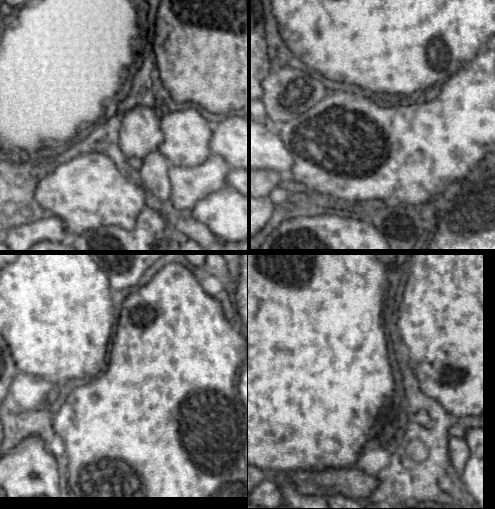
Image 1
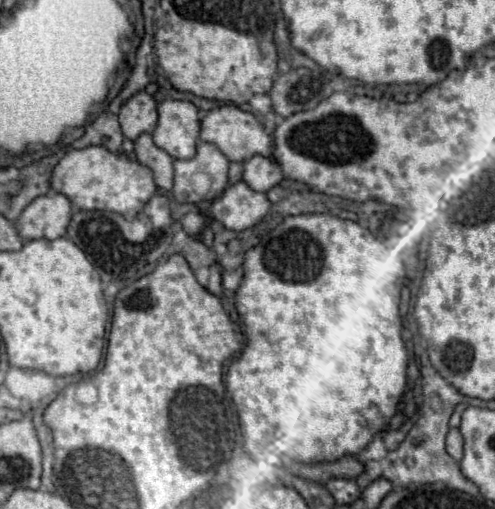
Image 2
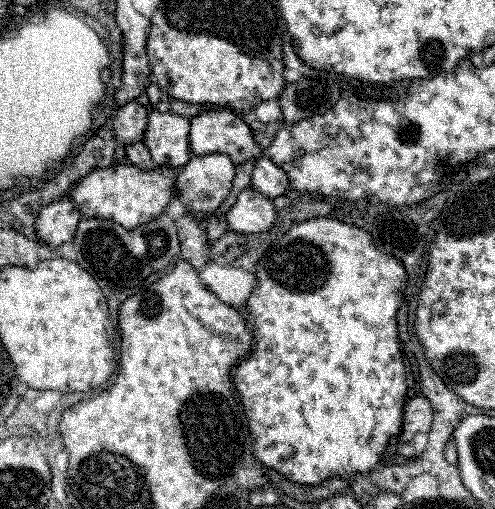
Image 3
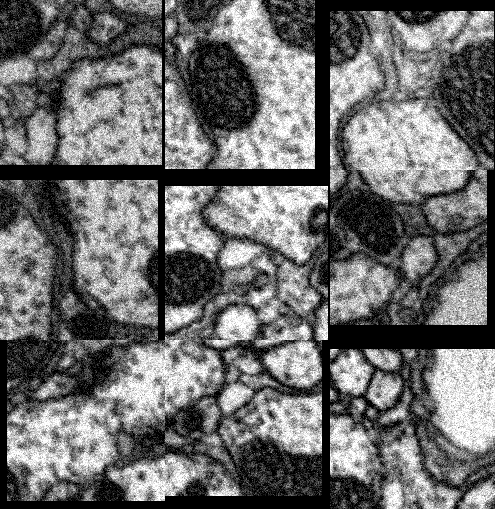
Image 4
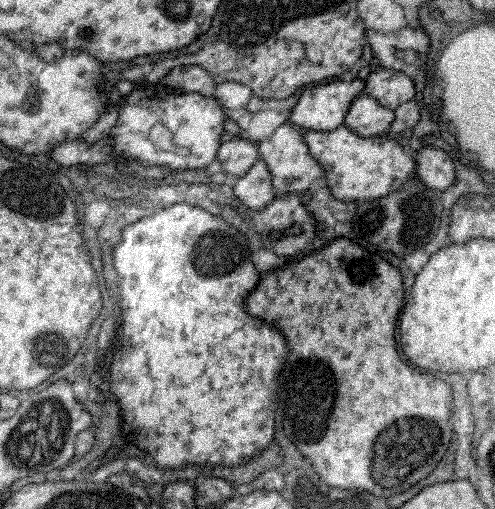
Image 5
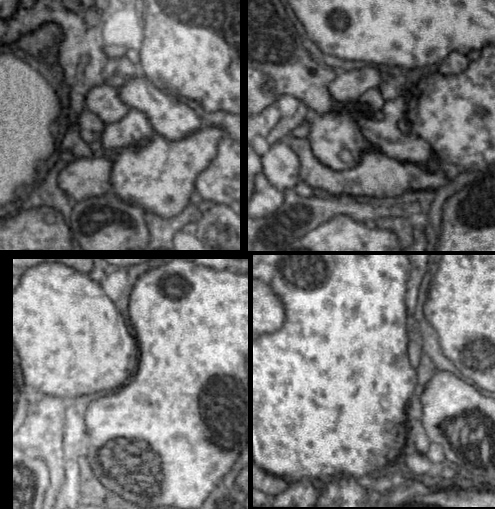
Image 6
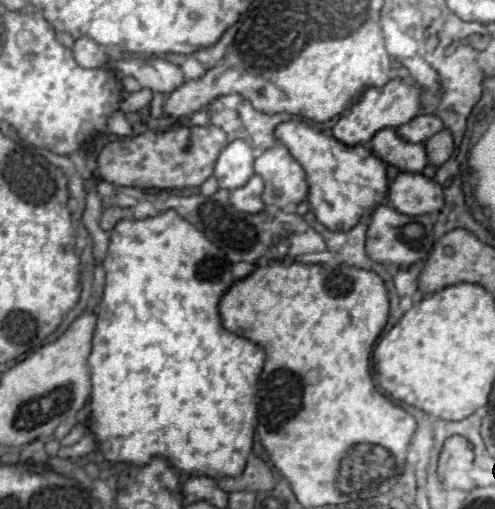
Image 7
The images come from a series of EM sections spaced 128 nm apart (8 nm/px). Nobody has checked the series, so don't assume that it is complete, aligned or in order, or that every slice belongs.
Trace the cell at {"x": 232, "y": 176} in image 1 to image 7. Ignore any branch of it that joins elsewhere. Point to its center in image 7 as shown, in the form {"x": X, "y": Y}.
{"x": 233, "y": 164}

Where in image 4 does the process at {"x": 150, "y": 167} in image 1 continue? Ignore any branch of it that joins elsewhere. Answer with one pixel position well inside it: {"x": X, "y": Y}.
{"x": 382, "y": 357}

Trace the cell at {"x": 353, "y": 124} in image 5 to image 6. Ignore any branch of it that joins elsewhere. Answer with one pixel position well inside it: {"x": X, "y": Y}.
{"x": 136, "y": 128}

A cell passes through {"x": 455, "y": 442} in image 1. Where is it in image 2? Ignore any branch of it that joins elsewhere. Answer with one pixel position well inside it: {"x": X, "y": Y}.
{"x": 454, "y": 442}

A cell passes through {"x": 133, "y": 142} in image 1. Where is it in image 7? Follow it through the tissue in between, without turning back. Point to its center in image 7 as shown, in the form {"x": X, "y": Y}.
{"x": 422, "y": 127}

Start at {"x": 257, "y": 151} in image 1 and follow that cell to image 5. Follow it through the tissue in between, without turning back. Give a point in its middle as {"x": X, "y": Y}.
{"x": 322, "y": 107}

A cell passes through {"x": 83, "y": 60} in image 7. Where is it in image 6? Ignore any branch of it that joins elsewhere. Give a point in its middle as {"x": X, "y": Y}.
{"x": 456, "y": 63}

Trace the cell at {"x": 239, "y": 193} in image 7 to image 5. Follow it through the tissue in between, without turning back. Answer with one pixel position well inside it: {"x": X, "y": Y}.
{"x": 254, "y": 189}

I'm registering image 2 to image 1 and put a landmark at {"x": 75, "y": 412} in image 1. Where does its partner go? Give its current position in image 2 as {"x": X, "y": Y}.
{"x": 65, "y": 408}

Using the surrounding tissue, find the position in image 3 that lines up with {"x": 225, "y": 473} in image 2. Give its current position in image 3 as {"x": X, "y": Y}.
{"x": 237, "y": 482}

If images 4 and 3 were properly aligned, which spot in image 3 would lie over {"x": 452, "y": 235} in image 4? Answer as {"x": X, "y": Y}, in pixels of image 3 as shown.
{"x": 27, "y": 222}

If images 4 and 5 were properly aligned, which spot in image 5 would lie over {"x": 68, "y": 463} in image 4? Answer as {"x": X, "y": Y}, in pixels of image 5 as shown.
{"x": 49, "y": 75}

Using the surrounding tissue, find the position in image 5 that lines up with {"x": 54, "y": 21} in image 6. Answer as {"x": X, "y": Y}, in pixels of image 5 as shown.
{"x": 450, "y": 5}

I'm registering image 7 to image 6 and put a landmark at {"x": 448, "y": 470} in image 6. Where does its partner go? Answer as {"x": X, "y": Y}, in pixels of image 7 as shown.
{"x": 43, "y": 450}

